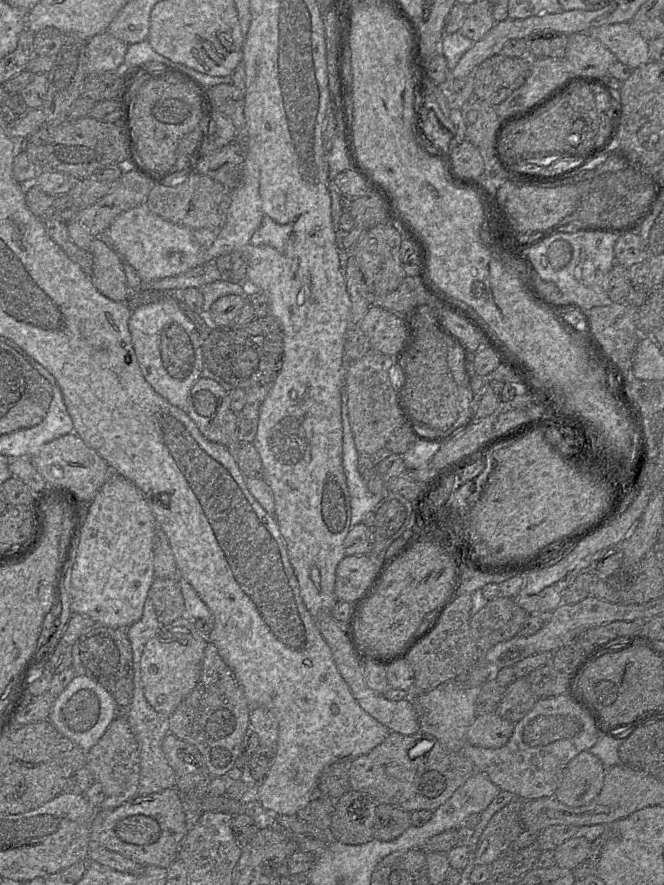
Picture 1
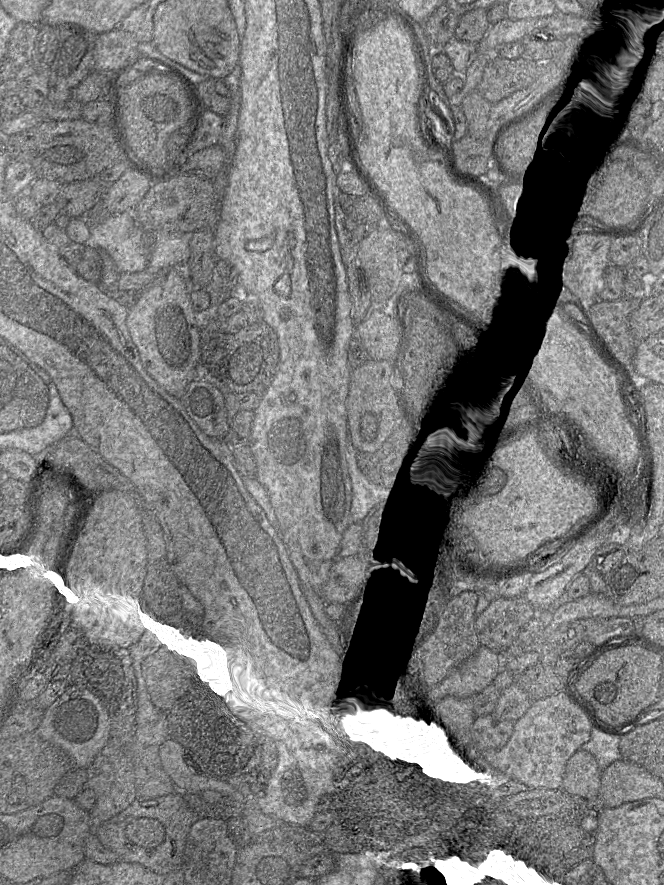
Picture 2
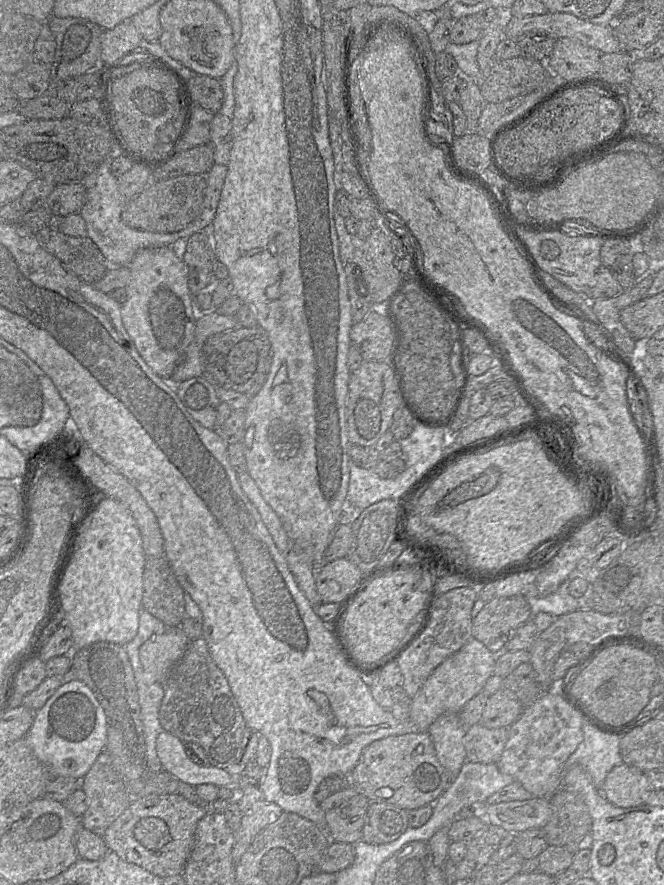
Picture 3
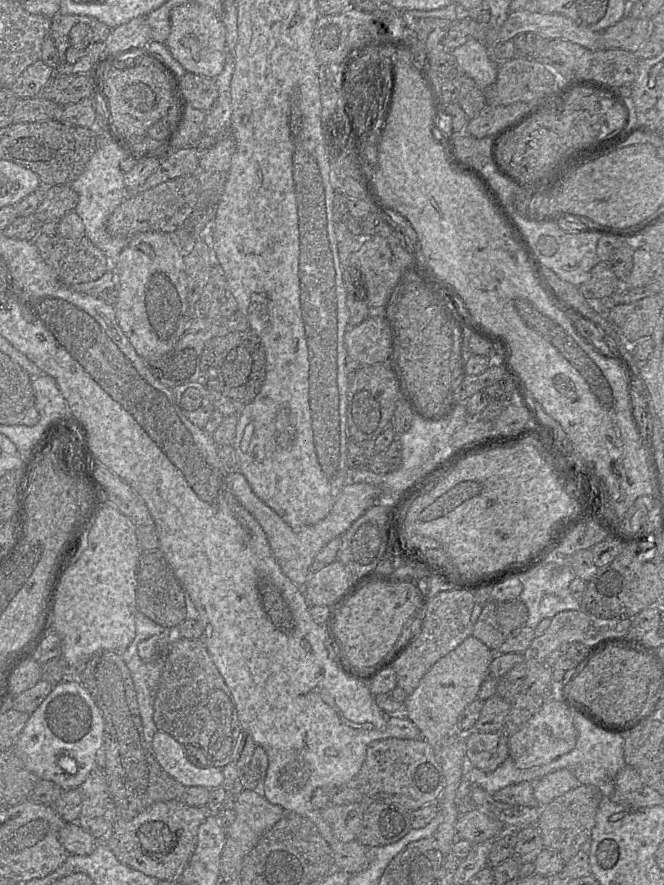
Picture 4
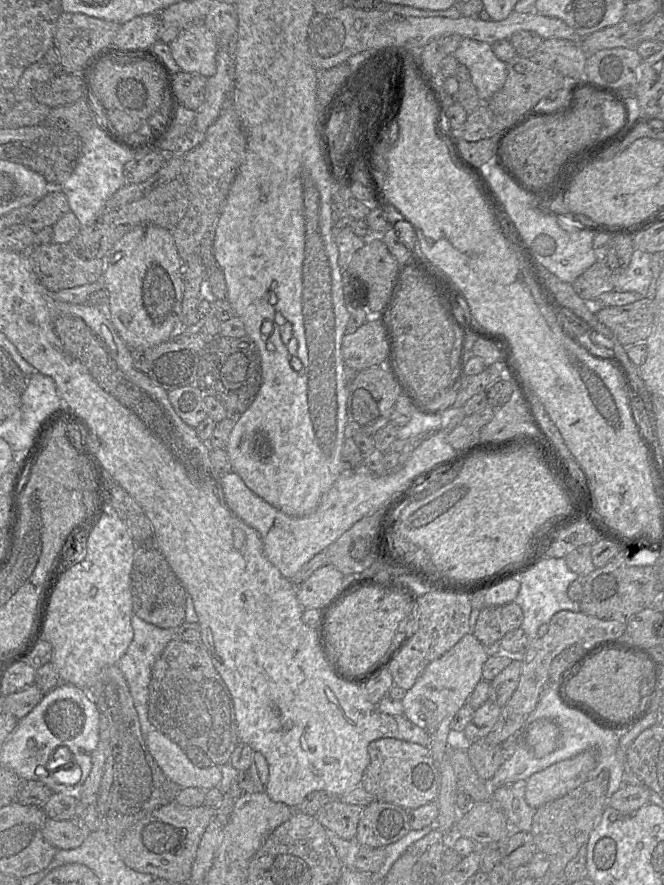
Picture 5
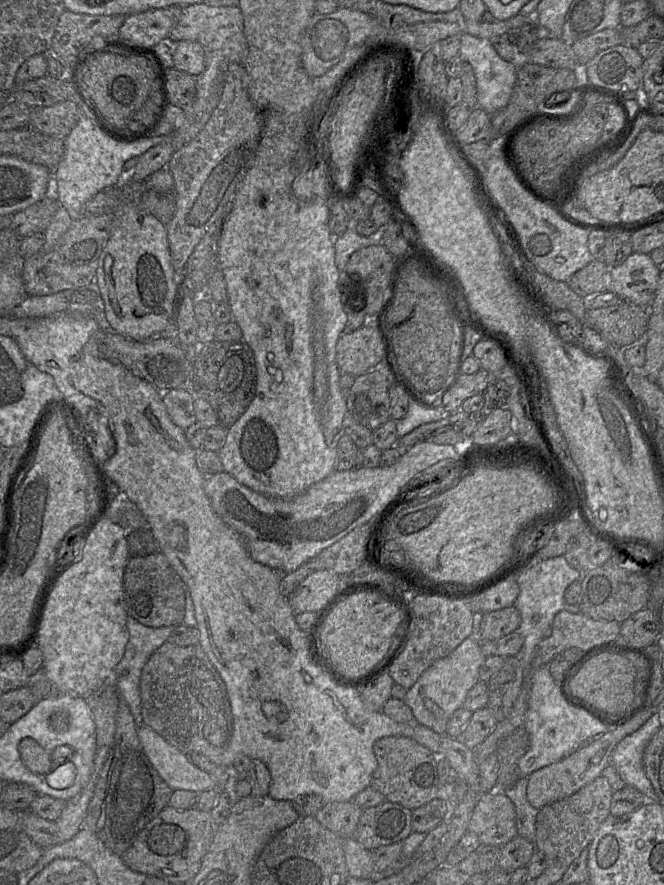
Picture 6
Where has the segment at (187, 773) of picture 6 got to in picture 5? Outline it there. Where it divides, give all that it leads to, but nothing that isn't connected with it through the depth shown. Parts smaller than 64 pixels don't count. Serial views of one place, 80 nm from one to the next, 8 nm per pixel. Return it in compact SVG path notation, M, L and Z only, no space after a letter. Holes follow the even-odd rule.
M157 730L148 733L146 744L161 770L180 788L218 787L222 779L221 766L195 766L179 745Z

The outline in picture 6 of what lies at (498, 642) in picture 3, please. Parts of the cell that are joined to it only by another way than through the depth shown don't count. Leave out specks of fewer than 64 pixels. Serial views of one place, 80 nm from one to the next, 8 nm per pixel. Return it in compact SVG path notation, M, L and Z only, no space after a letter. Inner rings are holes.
M514 606L486 612L476 636L479 640L496 640L517 630L520 622L520 613Z

